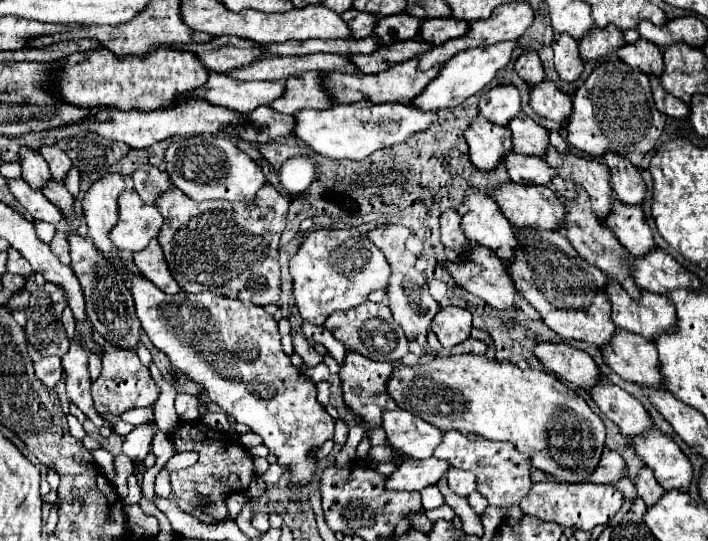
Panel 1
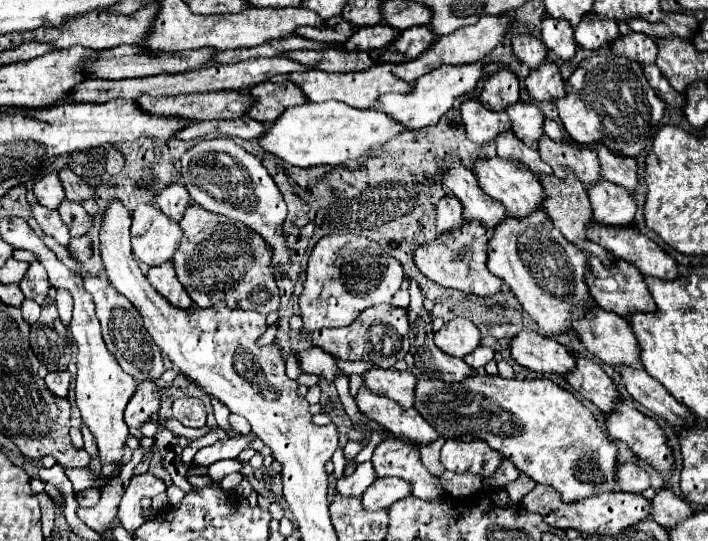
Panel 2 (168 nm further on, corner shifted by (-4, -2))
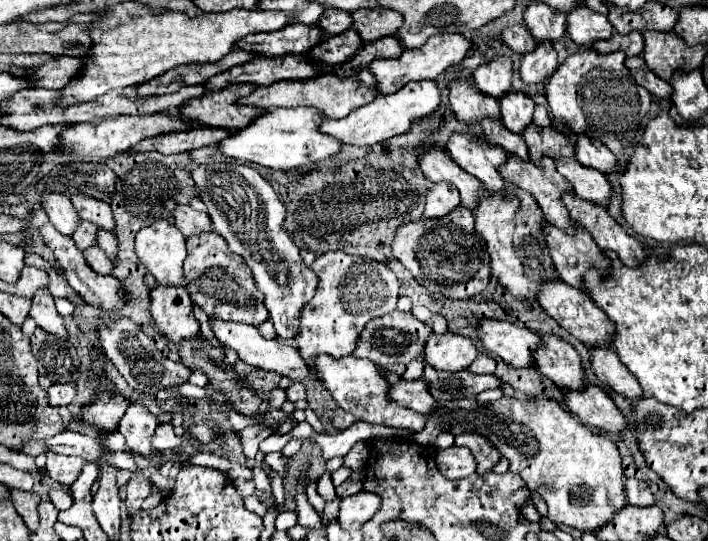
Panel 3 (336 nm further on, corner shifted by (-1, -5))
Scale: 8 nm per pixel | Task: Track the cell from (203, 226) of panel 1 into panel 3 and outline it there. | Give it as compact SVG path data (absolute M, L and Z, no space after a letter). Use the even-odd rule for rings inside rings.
M204 232L202 236L188 238L188 256L184 262L184 274L188 278L188 294L194 304L218 320L236 320L258 326L268 318L266 306L262 304L262 292L254 286L252 272L240 256L234 256L226 240L216 232Z

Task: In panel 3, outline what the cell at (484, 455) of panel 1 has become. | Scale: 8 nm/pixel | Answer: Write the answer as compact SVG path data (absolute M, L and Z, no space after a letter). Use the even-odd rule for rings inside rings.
M446 448L436 452L436 466L442 472L444 478L460 480L466 476L472 476L476 472L476 460L470 454L468 448Z

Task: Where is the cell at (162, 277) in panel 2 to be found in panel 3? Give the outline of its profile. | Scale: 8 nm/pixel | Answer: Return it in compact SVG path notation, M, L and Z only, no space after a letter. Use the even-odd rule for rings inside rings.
M156 286L150 292L154 328L170 344L200 336L200 322L192 314L192 300L186 290L174 286Z

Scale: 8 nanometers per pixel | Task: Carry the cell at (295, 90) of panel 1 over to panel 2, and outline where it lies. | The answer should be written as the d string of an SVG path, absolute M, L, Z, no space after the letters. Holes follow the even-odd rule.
M287 75L271 77L269 81L249 89L249 93L257 99L257 103L249 109L247 115L261 121L261 123L267 123L267 125L277 121L277 117L287 107L307 103L305 93L301 93L301 89L297 89L295 85L289 85Z

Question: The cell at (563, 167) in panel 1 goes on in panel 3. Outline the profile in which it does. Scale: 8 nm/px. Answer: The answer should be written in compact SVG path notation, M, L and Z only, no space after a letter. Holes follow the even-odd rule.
M534 122L526 128L526 132L522 132L526 146L528 146L528 154L530 154L530 162L540 164L542 156L574 156L574 146L568 142L568 138L558 132L554 126L546 126L540 128Z

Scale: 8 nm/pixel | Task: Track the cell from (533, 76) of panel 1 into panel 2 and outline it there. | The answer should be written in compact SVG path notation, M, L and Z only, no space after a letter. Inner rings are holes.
M513 35L511 47L517 59L529 69L537 69L537 65L543 65L547 59L547 47L533 35Z

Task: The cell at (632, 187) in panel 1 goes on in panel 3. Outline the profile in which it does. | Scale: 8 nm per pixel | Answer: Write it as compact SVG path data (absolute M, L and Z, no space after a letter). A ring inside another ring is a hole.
M576 136L576 160L584 166L596 168L602 174L616 172L616 156L598 140L592 140L588 136Z

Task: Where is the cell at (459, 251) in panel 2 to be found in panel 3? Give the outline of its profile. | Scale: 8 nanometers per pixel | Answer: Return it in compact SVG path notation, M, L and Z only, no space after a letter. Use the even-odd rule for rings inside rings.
M462 206L440 220L420 218L400 224L392 240L392 254L412 272L418 284L446 298L470 298L480 294L490 282L490 254L486 252L484 240L474 230L472 210Z

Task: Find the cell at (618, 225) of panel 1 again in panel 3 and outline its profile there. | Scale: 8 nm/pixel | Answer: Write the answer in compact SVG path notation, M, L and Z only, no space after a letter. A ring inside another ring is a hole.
M574 158L570 160L556 160L556 170L570 182L572 190L594 204L606 206L610 200L610 184L606 176L594 168L586 168L578 164Z

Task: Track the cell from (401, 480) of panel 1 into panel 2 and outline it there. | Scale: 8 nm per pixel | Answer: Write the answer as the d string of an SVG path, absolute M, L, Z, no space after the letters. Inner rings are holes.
M381 477L377 479L361 497L365 509L383 509L393 505L399 499L405 499L411 495L409 481L401 481L399 477Z

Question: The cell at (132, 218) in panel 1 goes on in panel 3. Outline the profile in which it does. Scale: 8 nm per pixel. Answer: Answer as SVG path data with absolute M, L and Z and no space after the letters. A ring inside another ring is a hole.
M158 220L136 234L136 256L160 286L186 288L186 276L182 272L186 238L168 220Z

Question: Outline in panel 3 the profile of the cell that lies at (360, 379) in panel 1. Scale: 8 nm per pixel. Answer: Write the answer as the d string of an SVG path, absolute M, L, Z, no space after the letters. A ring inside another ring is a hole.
M400 380L390 386L390 398L404 408L410 408L420 414L430 414L438 406L438 400L430 394L424 380Z

